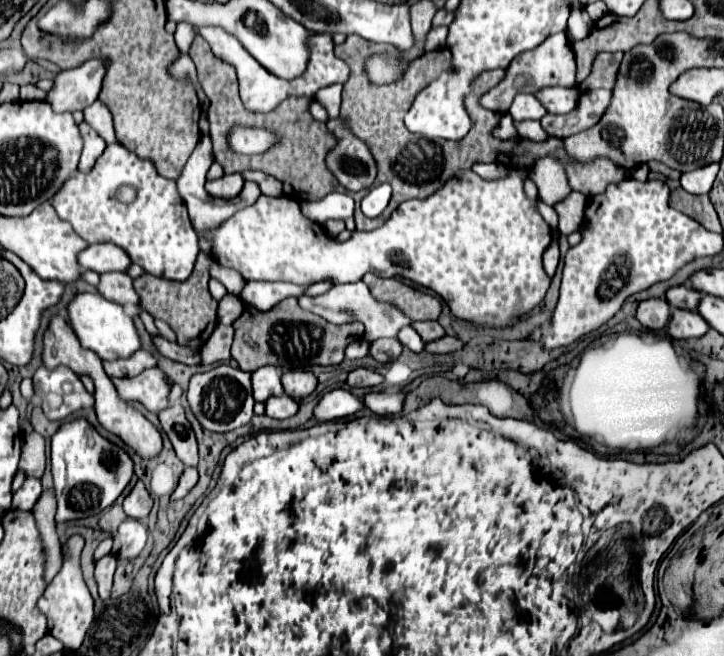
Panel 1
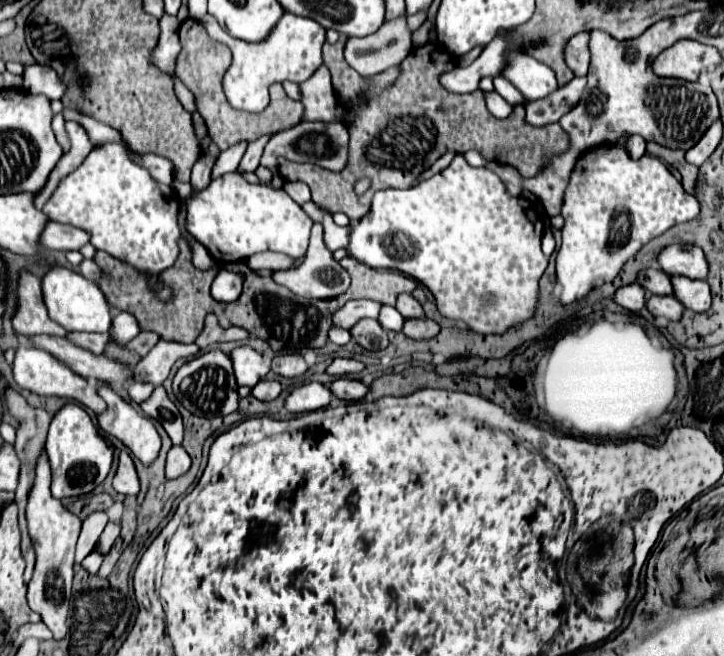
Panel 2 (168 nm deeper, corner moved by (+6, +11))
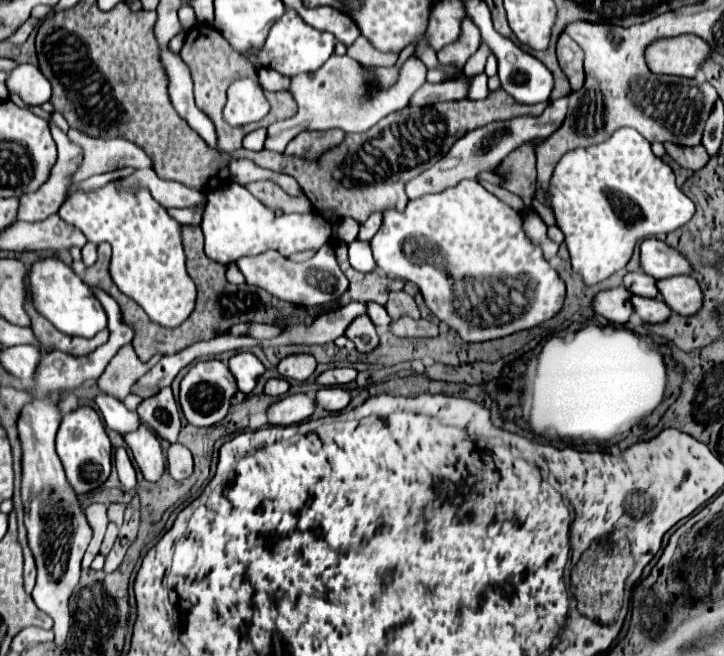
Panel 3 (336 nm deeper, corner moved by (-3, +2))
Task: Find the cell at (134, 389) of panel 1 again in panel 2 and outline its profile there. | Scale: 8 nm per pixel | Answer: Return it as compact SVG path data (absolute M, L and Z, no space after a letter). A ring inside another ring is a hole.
M31 336L31 338L27 338L27 342L35 348L47 350L49 354L53 354L57 360L67 364L71 370L75 370L83 378L105 380L105 382L113 382L113 384L125 384L125 382L131 382L131 378L133 378L133 372L129 372L123 364L117 364L105 356L97 356L89 350L83 350L65 338Z

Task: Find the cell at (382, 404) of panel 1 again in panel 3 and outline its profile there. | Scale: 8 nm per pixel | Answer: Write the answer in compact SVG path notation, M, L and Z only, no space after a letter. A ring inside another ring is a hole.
M328 387L328 389L320 389L316 393L316 403L332 413L338 413L342 409L346 409L352 401L352 393L342 389L342 387Z

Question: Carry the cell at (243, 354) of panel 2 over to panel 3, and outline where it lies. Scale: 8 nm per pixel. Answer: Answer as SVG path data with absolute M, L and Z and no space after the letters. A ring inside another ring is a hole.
M236 353L230 361L228 367L232 371L232 375L236 377L238 389L242 393L252 393L252 389L256 387L258 377L266 371L266 367L262 365L262 361L254 355L254 353Z

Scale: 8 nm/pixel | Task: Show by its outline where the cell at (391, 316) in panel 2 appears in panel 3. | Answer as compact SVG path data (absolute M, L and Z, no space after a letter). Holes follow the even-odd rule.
M368 303L368 317L372 319L372 323L376 327L390 327L390 323L392 323L386 309L382 305L378 305L378 303Z

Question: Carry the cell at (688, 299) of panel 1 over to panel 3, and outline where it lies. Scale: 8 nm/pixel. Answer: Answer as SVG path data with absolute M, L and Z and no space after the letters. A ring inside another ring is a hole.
M642 271L626 273L624 285L626 285L626 289L630 289L634 295L640 295L640 297L654 297L654 299L660 297L658 287L656 287L656 279L654 279L654 277L648 277L648 275L642 273Z

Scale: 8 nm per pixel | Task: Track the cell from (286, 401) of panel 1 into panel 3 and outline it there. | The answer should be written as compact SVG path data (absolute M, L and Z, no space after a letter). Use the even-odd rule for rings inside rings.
M270 379L264 387L264 393L270 397L282 397L288 393L288 381L286 379Z

